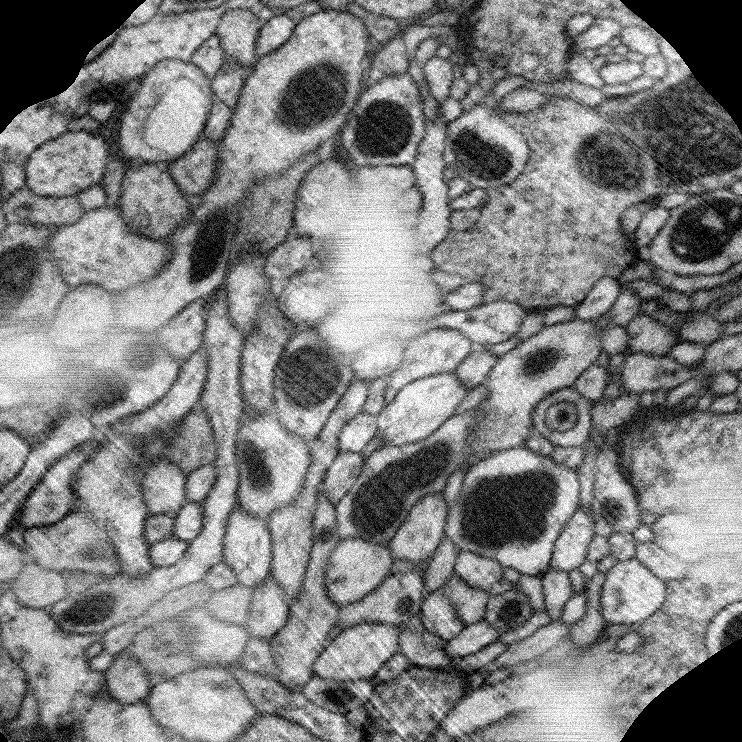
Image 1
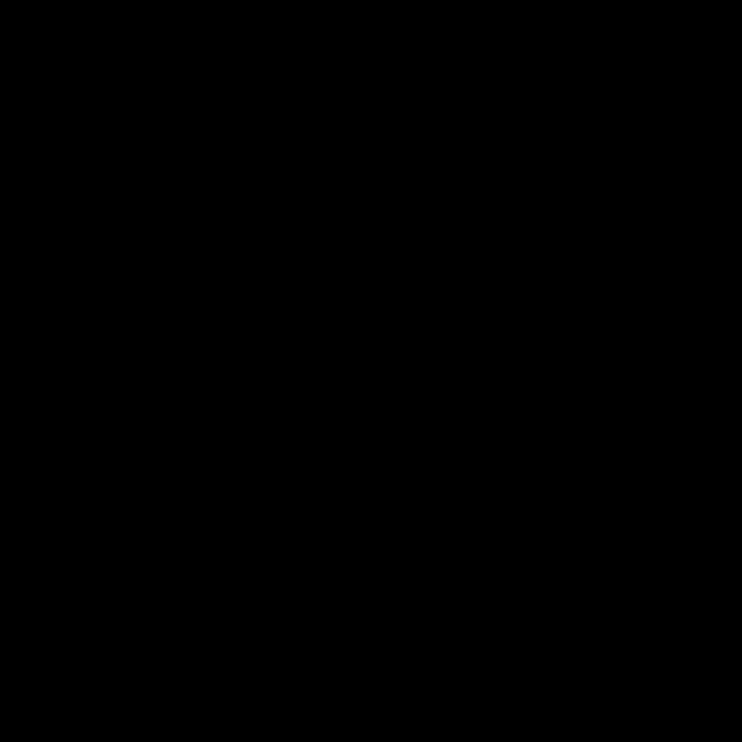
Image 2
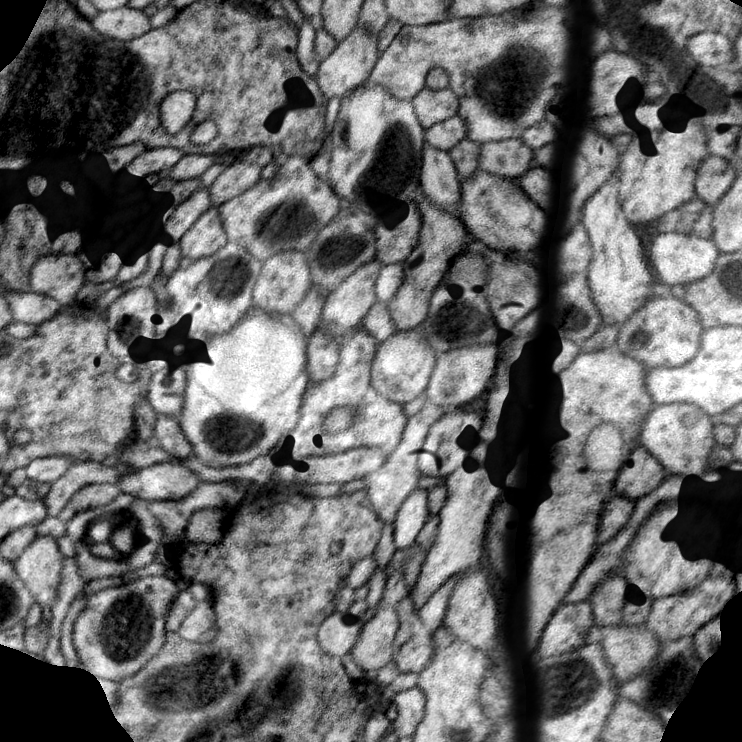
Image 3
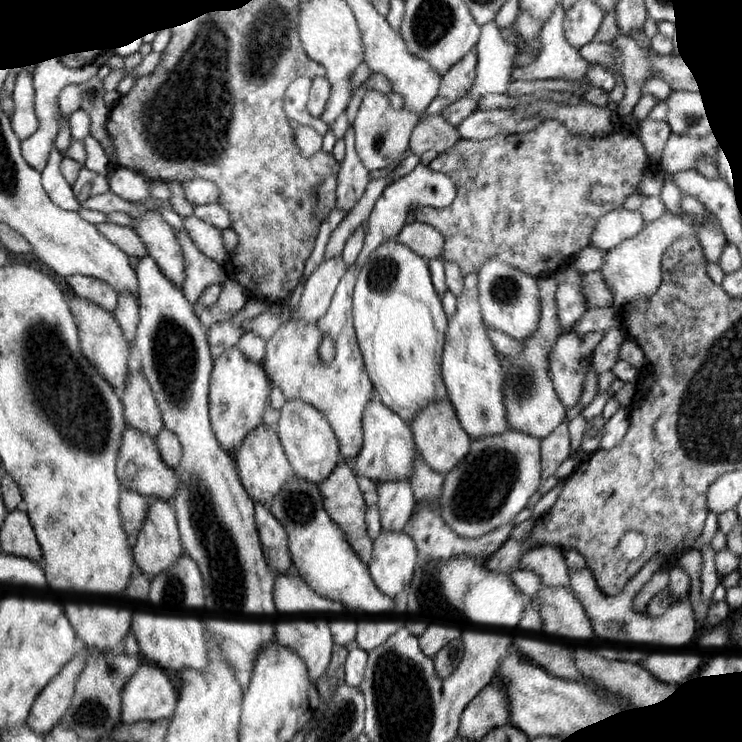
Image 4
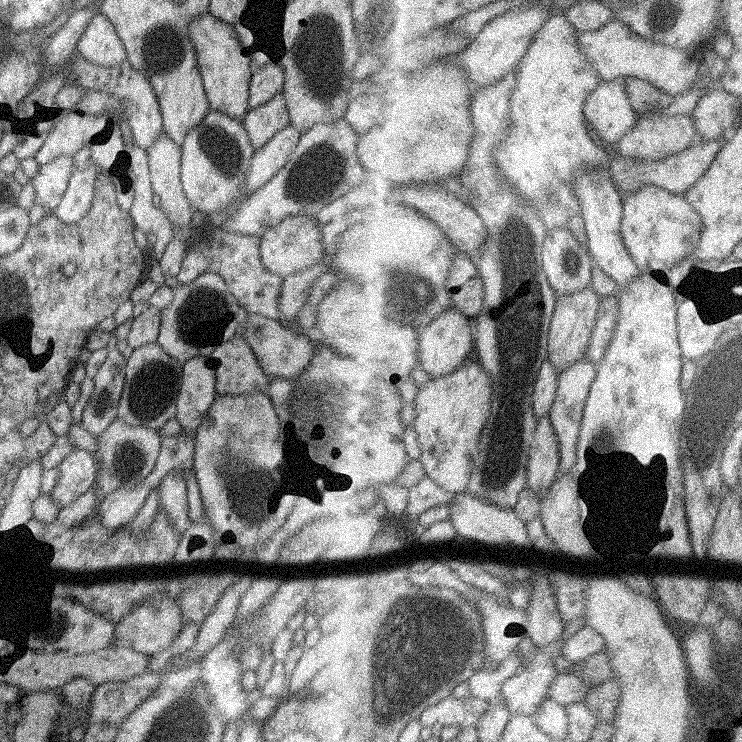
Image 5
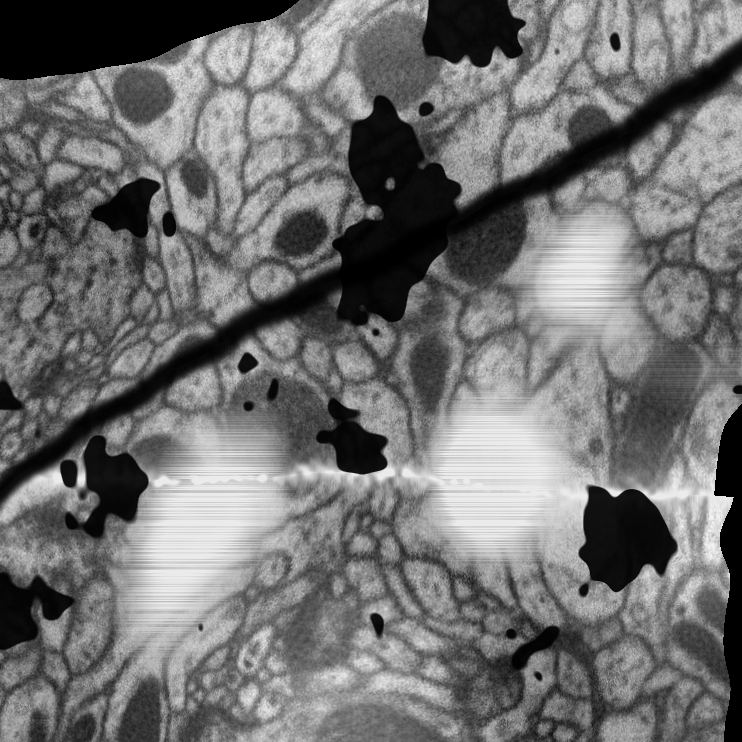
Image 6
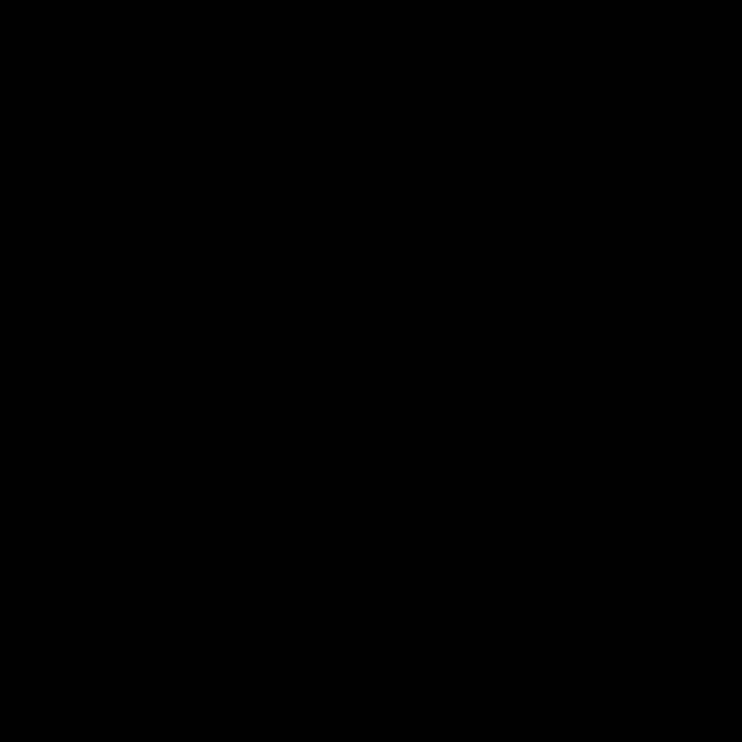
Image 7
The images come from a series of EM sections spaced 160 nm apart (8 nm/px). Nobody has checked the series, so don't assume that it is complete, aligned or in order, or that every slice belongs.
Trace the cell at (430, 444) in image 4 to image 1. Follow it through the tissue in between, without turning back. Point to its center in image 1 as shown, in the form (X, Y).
(420, 532)

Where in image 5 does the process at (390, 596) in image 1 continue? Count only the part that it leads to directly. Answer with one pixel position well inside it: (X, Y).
(316, 43)

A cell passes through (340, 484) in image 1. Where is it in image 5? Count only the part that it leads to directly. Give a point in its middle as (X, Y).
(290, 249)

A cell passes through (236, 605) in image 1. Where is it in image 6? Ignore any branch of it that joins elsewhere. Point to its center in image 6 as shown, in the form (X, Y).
(269, 159)

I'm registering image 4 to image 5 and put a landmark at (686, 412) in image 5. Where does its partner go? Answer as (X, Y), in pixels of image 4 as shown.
(1, 457)

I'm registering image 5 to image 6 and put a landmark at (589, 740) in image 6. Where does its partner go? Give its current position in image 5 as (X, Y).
(660, 654)

